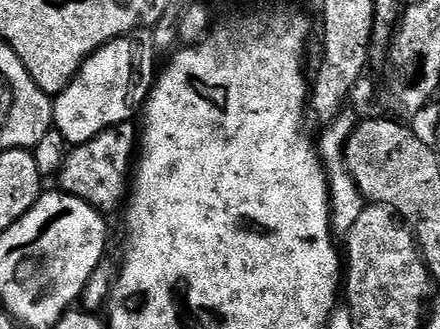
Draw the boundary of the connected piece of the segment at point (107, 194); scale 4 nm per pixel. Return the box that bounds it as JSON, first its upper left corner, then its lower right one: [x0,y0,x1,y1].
[56,122,140,213]

